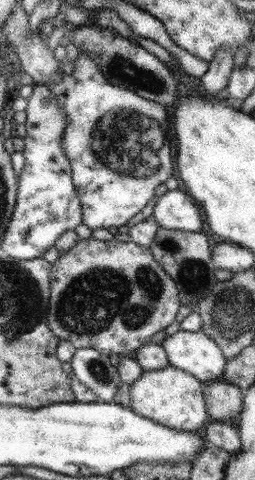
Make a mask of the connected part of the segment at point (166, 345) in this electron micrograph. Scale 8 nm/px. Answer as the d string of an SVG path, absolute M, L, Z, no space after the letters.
M178 330L164 338L161 348L169 366L187 372L200 382L212 382L222 374L224 356L218 344L201 331Z

